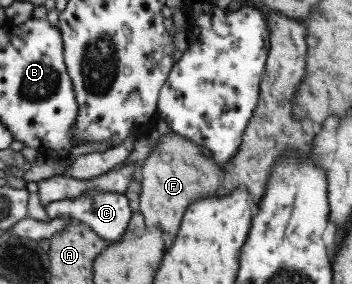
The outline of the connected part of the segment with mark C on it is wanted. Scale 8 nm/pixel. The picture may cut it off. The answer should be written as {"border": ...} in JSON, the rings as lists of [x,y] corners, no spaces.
{"border":[[[89,190],[75,199],[51,201],[49,205],[43,207],[43,211],[50,220],[66,215],[67,218],[73,218],[76,222],[87,224],[97,237],[101,237],[106,242],[121,241],[121,235],[125,233],[132,214],[127,206],[127,198],[123,194],[99,190]]]}

